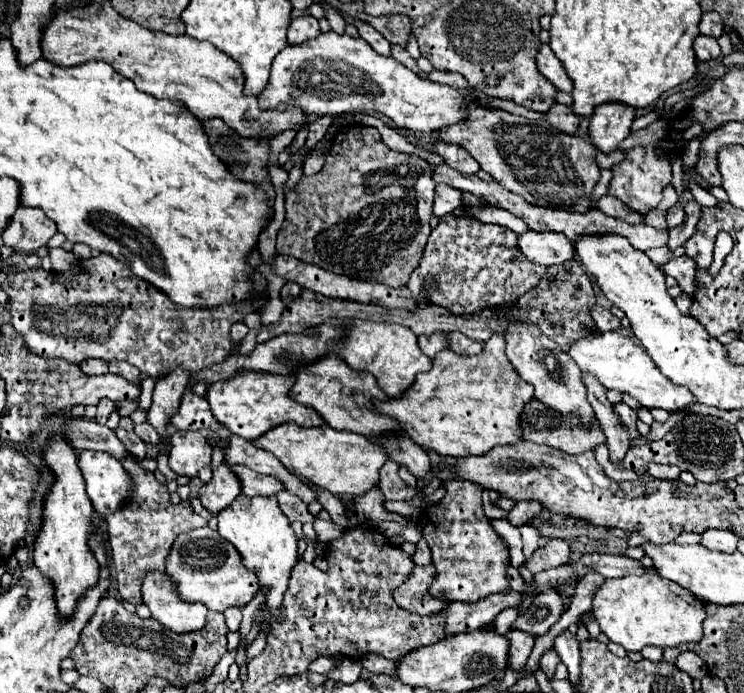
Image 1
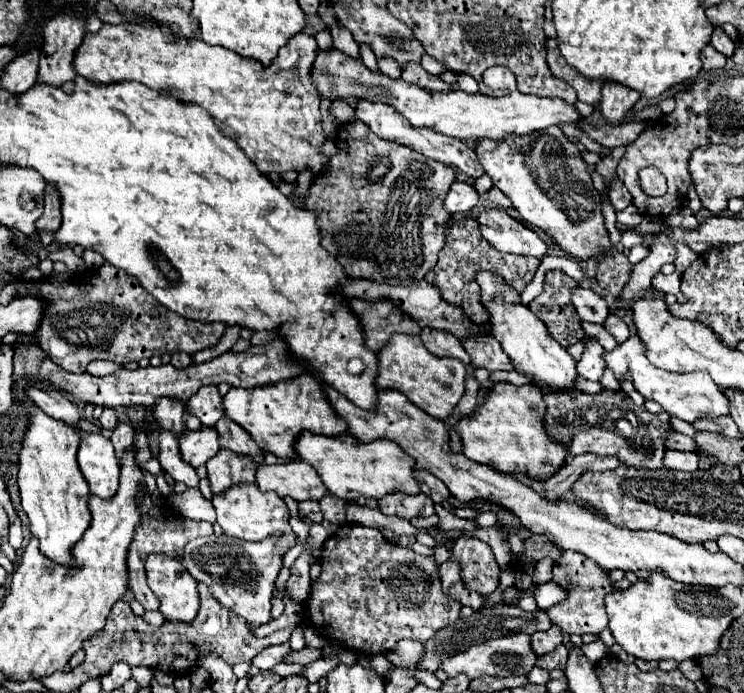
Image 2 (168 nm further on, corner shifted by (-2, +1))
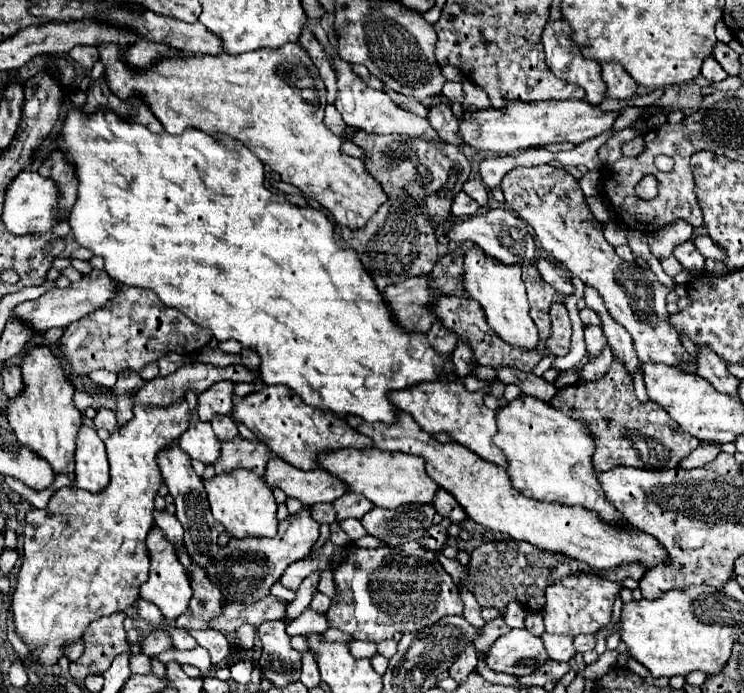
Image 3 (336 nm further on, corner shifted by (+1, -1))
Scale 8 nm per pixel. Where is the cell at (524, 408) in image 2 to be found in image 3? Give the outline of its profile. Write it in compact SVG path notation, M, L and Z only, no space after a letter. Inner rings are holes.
M522 395L508 401L508 405L498 407L496 421L498 433L494 435L494 445L506 455L506 473L516 491L540 501L582 505L598 511L608 523L624 523L604 499L600 483L596 483L596 471L590 463L594 441L584 423L570 419L532 395Z

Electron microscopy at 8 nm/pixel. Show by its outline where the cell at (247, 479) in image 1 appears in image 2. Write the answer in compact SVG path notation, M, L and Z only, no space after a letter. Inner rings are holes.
M303 461L261 465L255 483L261 491L275 491L279 497L289 495L295 501L323 499L325 495L329 495L329 489L317 477L315 469Z

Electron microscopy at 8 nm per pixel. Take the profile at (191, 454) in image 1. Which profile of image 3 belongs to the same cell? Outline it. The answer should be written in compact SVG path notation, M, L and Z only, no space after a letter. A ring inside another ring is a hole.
M196 411L190 413L190 425L178 439L180 447L190 455L190 459L198 459L202 463L214 463L220 455L222 443L216 439L210 423L200 423Z

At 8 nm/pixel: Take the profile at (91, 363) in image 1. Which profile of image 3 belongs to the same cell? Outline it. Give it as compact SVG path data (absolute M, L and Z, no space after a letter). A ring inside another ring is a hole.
M92 371L88 377L102 387L112 387L116 383L116 373L110 373L110 371Z

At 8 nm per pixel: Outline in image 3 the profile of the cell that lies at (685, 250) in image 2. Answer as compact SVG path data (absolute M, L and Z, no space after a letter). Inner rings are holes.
M692 241L676 245L672 255L682 263L684 269L688 269L688 271L692 271L692 273L700 273L700 271L704 271L704 257L696 251L696 247L694 247Z

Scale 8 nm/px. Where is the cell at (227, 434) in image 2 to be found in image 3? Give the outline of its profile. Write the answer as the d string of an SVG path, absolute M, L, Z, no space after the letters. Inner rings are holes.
M216 415L216 419L212 419L212 429L220 441L230 441L238 437L236 423L230 419L230 415Z

